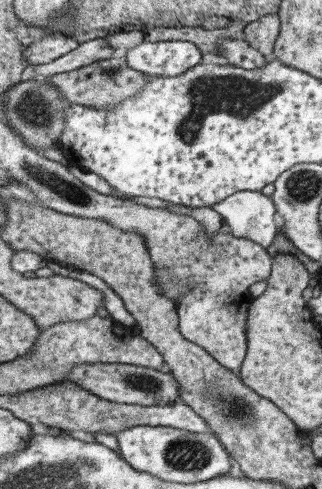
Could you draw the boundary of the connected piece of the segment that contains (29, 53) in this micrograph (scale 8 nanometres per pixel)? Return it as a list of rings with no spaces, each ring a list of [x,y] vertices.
[[[56,33],[29,44],[21,53],[21,57],[28,64],[43,65],[74,50],[78,45],[79,42],[72,37]]]

